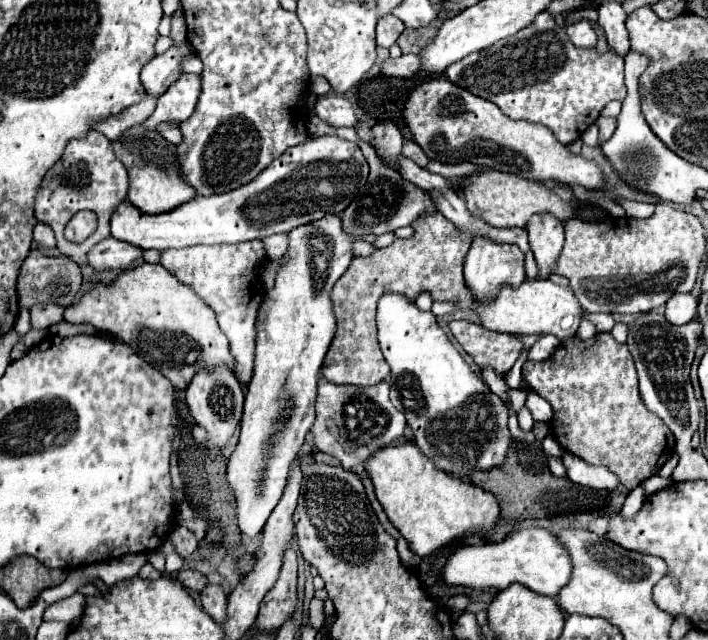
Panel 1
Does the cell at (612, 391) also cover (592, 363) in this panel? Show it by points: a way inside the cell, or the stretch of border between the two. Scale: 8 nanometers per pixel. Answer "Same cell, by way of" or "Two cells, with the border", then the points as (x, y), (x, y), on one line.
Same cell, by way of (602, 377)

